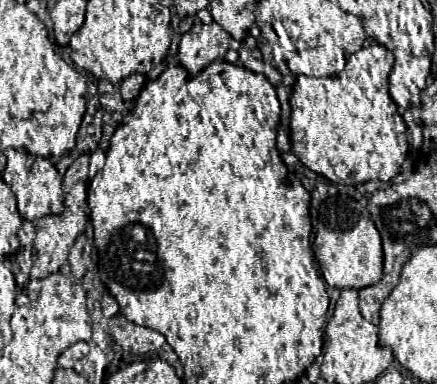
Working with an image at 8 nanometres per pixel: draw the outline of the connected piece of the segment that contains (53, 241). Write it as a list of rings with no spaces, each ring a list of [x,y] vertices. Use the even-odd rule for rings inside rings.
[[[81,153],[75,161],[67,167],[63,177],[63,203],[65,211],[59,217],[41,217],[35,223],[35,241],[33,241],[33,269],[31,277],[45,277],[49,273],[59,271],[61,265],[67,263],[69,249],[73,247],[75,239],[85,233],[87,227],[87,179],[89,179],[89,155]]]

